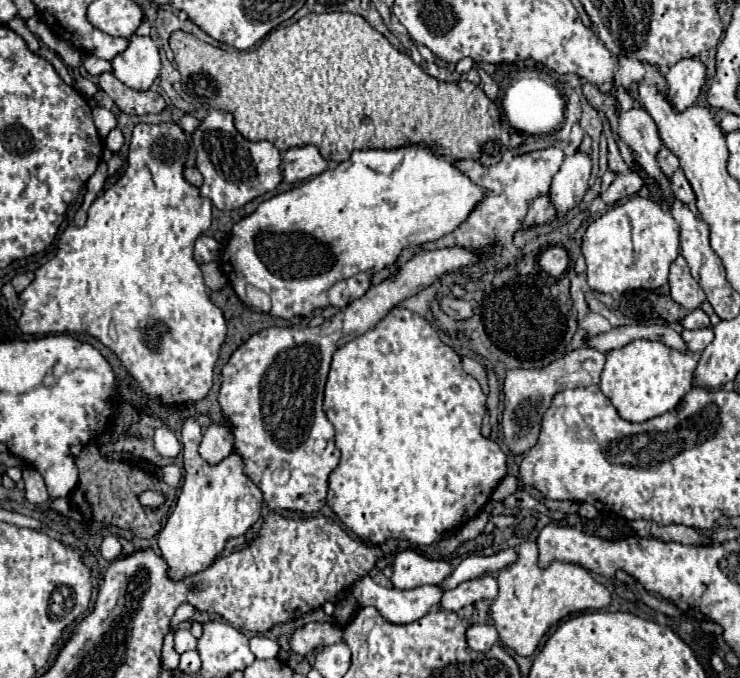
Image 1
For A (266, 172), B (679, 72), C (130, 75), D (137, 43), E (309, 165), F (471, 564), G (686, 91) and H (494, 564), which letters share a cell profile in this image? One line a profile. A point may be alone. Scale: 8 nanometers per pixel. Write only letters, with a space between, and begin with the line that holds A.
A
B G
C D
E
F H

